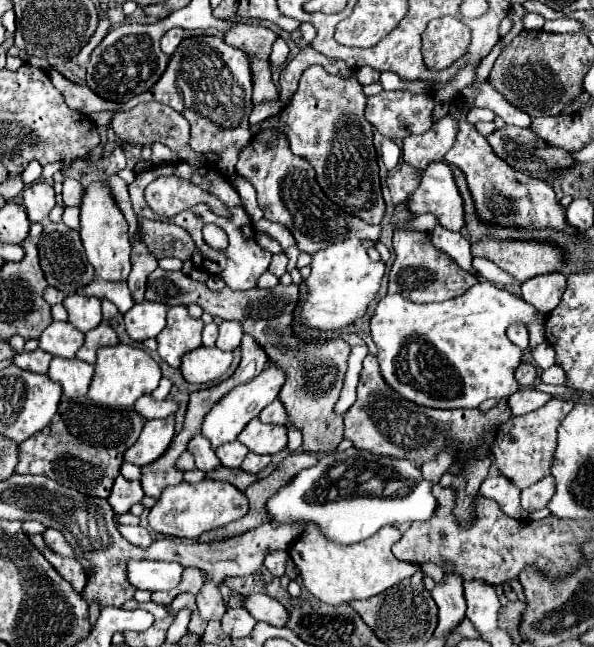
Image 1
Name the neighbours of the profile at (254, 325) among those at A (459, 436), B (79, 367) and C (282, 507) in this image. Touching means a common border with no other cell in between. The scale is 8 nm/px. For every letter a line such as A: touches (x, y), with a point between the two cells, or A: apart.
A: touches (343, 426)
B: apart
C: touches (327, 453)

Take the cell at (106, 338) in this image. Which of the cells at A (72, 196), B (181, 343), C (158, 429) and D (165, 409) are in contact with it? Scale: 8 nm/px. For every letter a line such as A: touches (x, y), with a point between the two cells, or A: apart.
A: apart
B: apart
C: apart
D: apart

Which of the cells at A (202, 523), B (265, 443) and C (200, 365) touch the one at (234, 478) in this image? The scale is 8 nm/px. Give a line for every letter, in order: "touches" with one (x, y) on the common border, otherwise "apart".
A: touches (226, 482)
B: apart
C: apart

